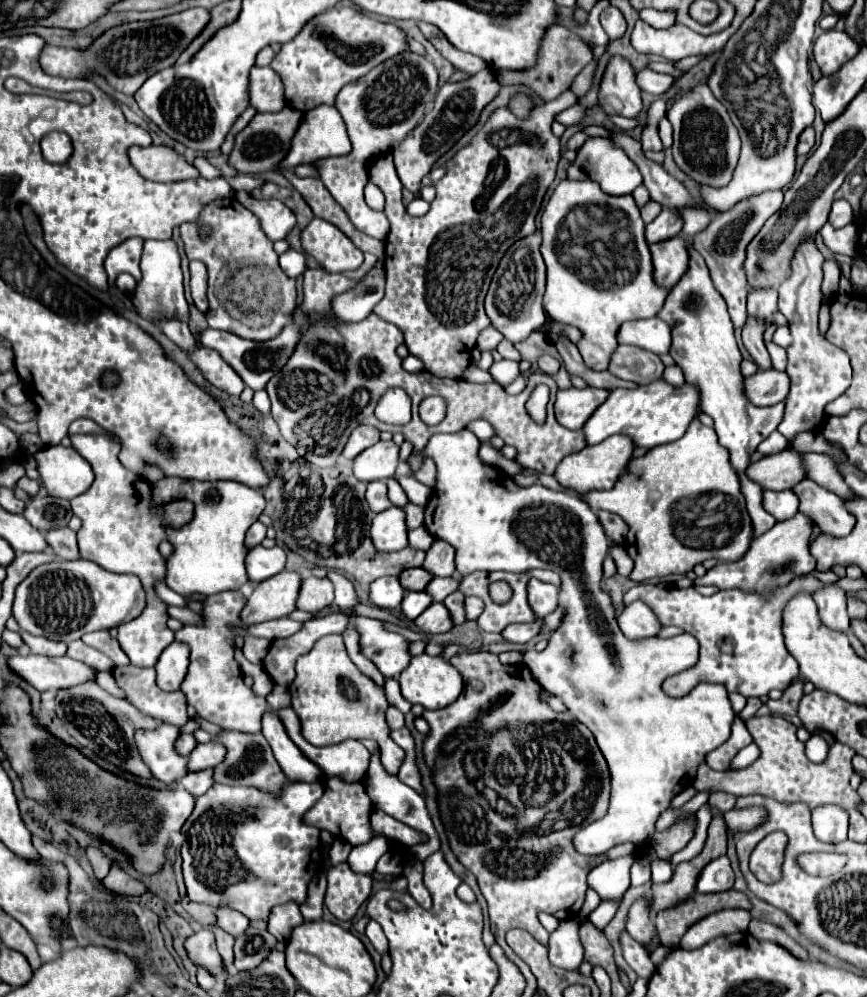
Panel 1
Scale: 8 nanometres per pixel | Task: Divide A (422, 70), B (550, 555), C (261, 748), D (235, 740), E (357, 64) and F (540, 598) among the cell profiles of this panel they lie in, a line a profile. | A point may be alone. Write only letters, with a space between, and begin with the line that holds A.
A
B
C D
E
F

